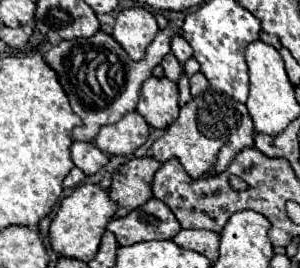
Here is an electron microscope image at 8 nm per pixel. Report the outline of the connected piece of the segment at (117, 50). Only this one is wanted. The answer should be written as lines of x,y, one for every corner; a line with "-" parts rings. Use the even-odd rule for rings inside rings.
168,26
166,30
160,30
154,38
154,42
148,46
144,60
134,62
124,48
104,32
96,32
90,38
80,38
80,40
62,40
60,44
52,46
46,54
44,60
46,64
56,72
72,110
80,120
84,122
84,128
76,128
72,132
74,140
84,140
92,142
100,128
106,124
118,122
124,114
134,112
138,98
140,98
140,88
142,82
152,76
152,68
162,62
162,58
170,52
170,40
174,34
180,34
180,30
-
74,74
78,80
78,92
74,92

